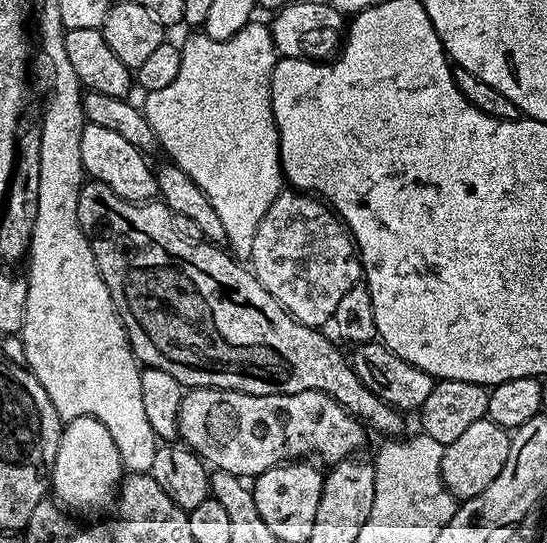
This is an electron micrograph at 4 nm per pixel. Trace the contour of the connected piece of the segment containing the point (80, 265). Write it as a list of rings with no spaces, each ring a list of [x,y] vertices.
[[[59,57],[59,61],[46,60],[45,69],[51,72],[51,94],[48,95],[47,106],[43,109],[43,123],[40,128],[40,199],[29,252],[31,266],[25,270],[27,306],[21,336],[25,343],[26,368],[39,380],[41,387],[45,387],[45,395],[49,395],[53,407],[57,407],[60,419],[69,422],[75,417],[92,417],[105,423],[109,435],[113,435],[113,443],[117,443],[124,470],[130,473],[150,473],[153,455],[158,451],[160,442],[153,427],[149,427],[149,419],[141,403],[141,366],[131,352],[127,332],[123,330],[123,324],[109,295],[109,287],[105,287],[101,279],[91,242],[77,223],[77,199],[85,183],[81,163],[81,135],[83,128],[88,125],[83,110],[85,86],[80,83],[77,71],[73,71],[73,63],[69,63],[69,57]]]

